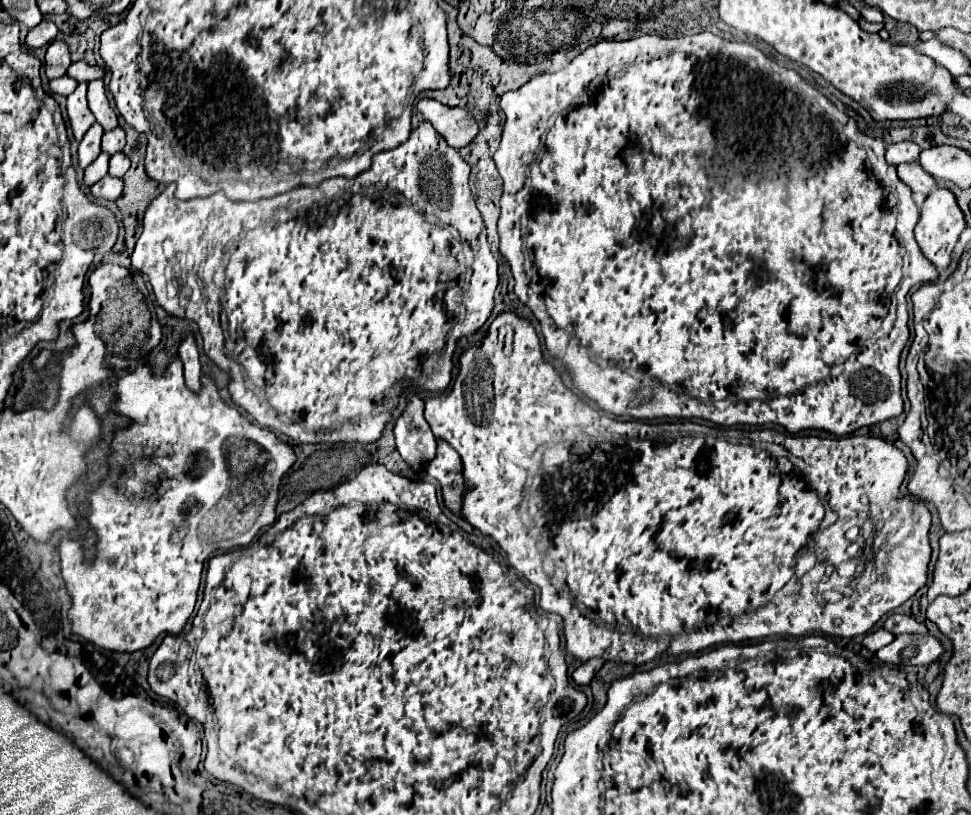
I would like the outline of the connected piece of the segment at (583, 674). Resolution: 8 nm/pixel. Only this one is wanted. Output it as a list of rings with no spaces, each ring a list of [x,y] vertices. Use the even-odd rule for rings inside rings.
[[[592,658],[592,660],[584,662],[580,668],[574,670],[572,680],[574,680],[578,686],[586,686],[586,684],[590,684],[590,680],[592,680],[594,674],[602,668],[602,664],[604,664],[602,658]]]

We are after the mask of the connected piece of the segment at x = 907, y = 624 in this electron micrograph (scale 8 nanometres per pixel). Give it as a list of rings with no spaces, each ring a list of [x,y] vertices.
[[[892,614],[886,618],[884,622],[884,628],[888,632],[894,632],[894,636],[898,634],[906,634],[906,632],[912,632],[912,634],[926,634],[926,626],[918,620],[914,620],[912,616],[906,616],[906,614]]]

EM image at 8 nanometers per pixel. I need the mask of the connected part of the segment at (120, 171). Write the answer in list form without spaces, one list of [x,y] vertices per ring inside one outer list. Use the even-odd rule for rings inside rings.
[[[118,152],[110,158],[110,172],[108,174],[114,178],[122,178],[128,172],[128,168],[130,168],[130,160],[126,158],[126,154]]]

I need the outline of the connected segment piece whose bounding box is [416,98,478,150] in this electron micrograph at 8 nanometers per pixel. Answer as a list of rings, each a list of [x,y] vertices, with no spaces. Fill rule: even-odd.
[[[422,98],[418,100],[416,110],[434,126],[434,130],[448,142],[448,146],[456,150],[466,146],[478,134],[476,120],[464,108],[450,108],[438,100]]]

